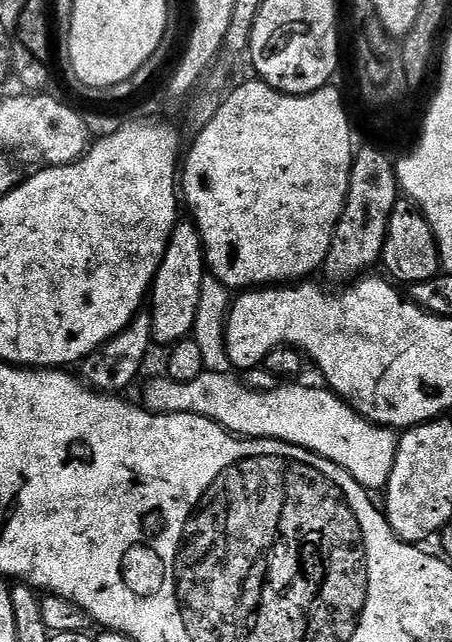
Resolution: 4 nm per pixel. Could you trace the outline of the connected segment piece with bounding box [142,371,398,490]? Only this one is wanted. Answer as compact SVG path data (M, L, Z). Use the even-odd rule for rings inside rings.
M203 372L194 382L174 382L167 374L156 376L144 388L143 407L150 412L193 412L199 416L210 418L220 424L226 432L234 436L250 440L281 440L294 446L302 446L346 470L363 488L369 490L383 490L388 486L390 470L394 470L396 457L397 433L390 428L383 428L381 424L371 424L362 418L340 399L335 392L327 387L307 388L301 382L288 382L269 392L255 392L244 385L239 375L227 372L214 374Z

